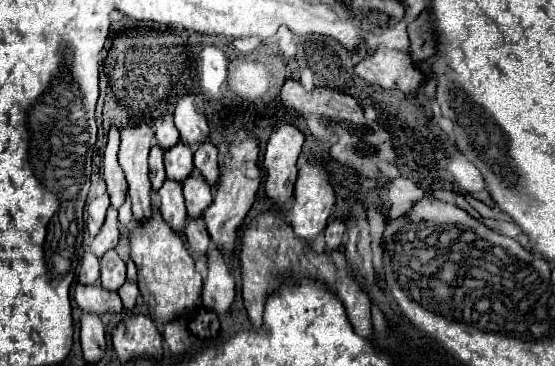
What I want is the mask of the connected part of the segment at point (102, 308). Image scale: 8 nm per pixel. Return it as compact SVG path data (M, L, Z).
M77 284L75 286L75 302L83 312L121 312L123 304L117 292L105 290L99 284Z

